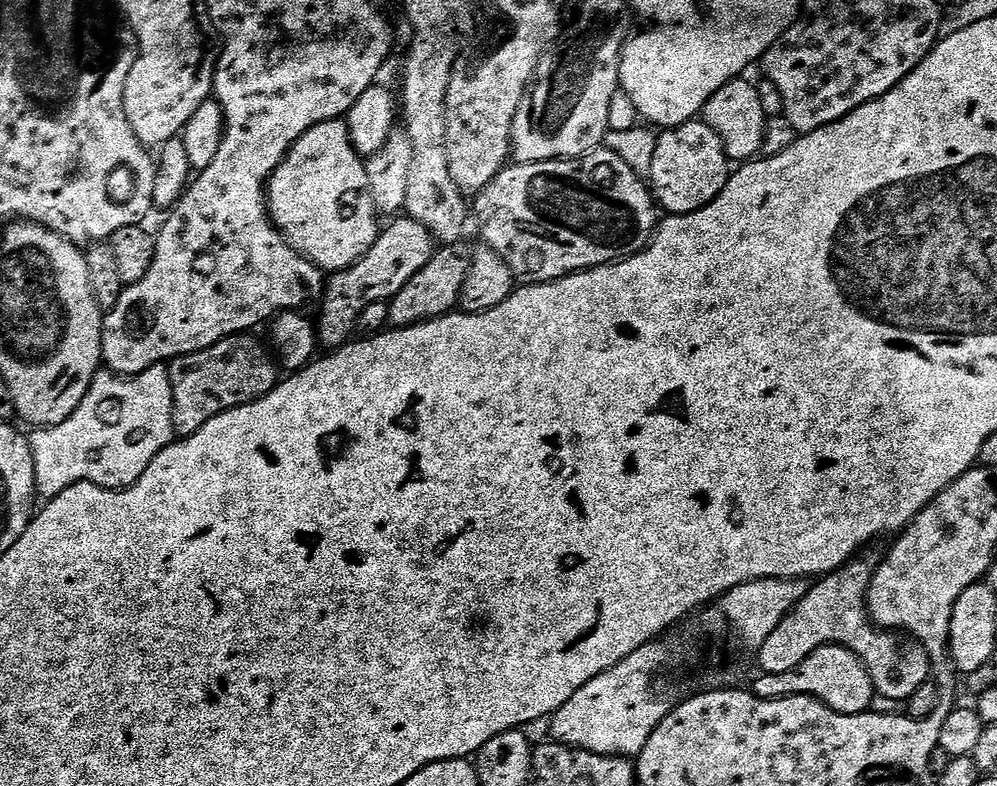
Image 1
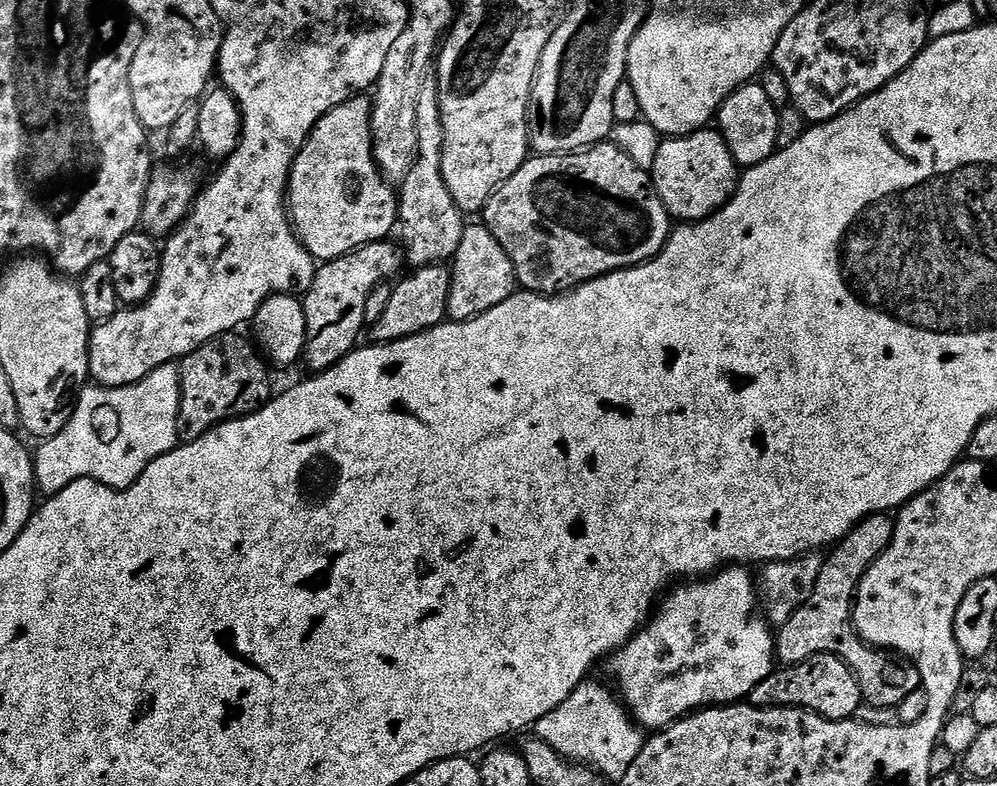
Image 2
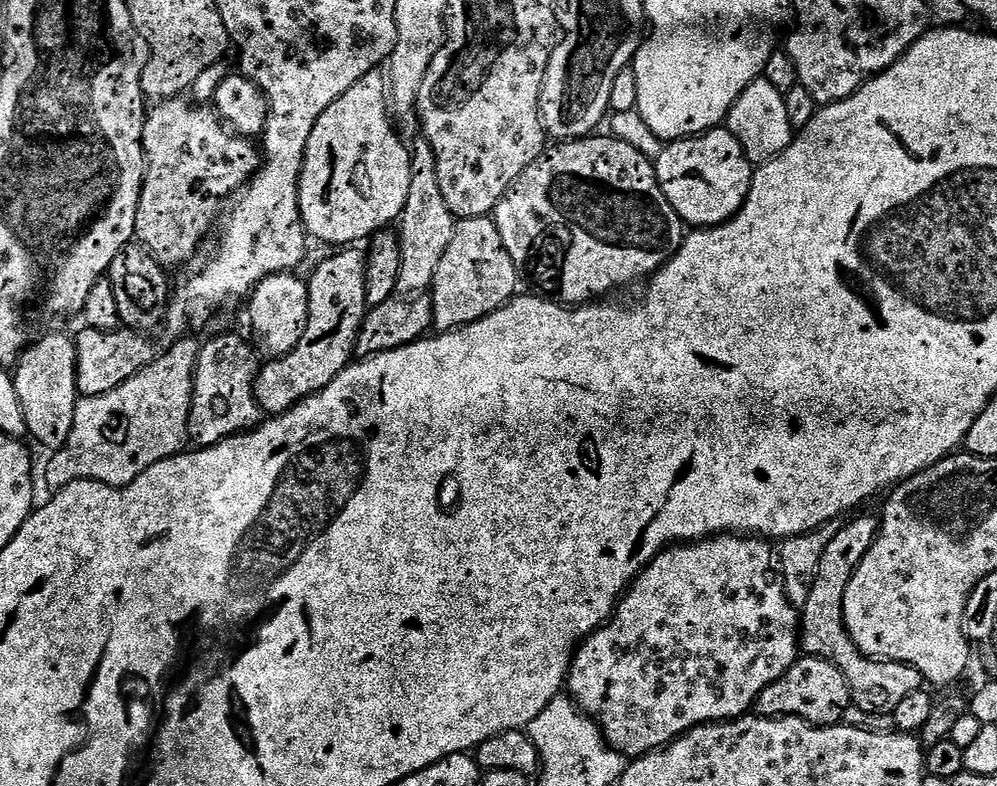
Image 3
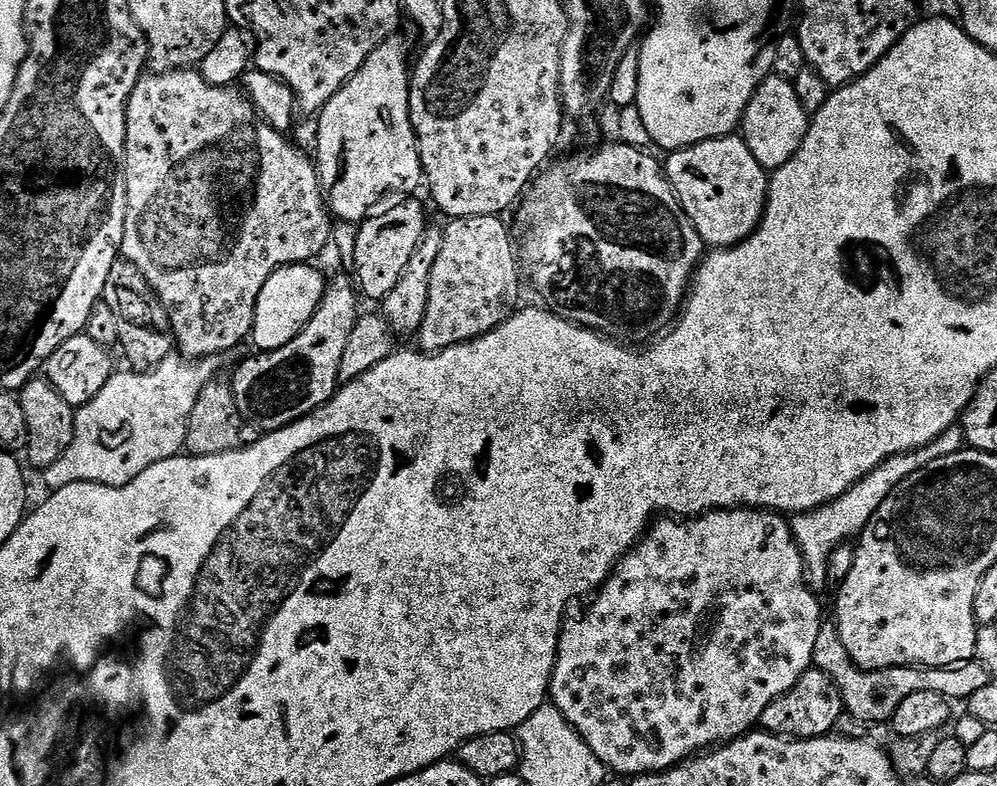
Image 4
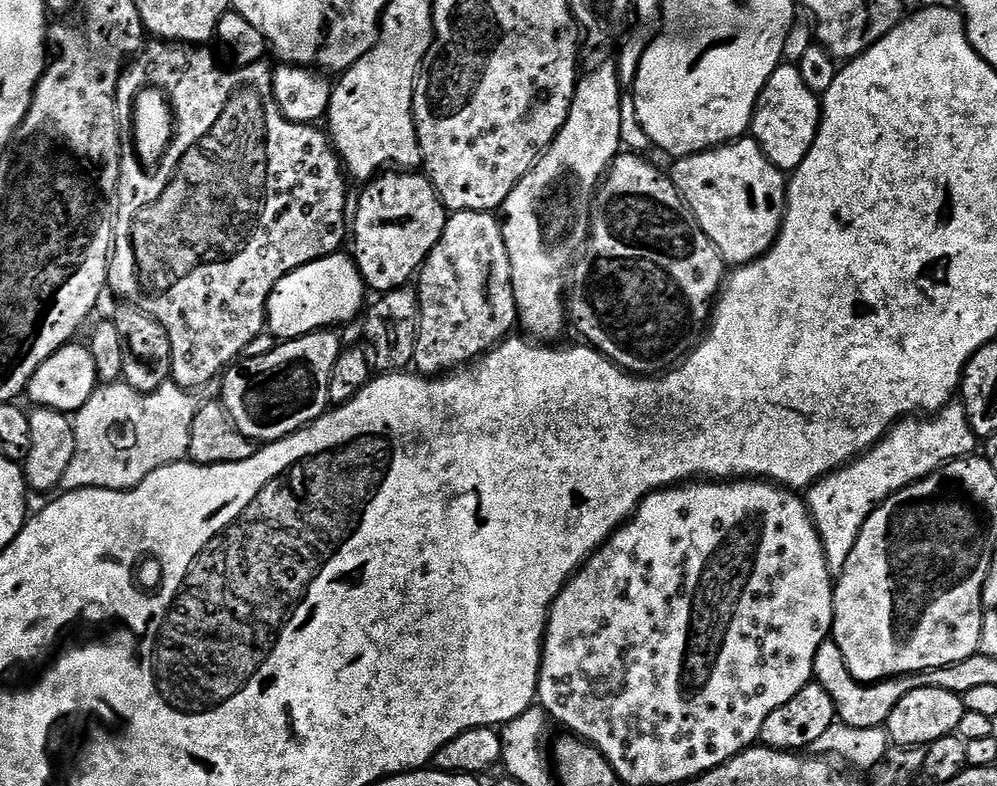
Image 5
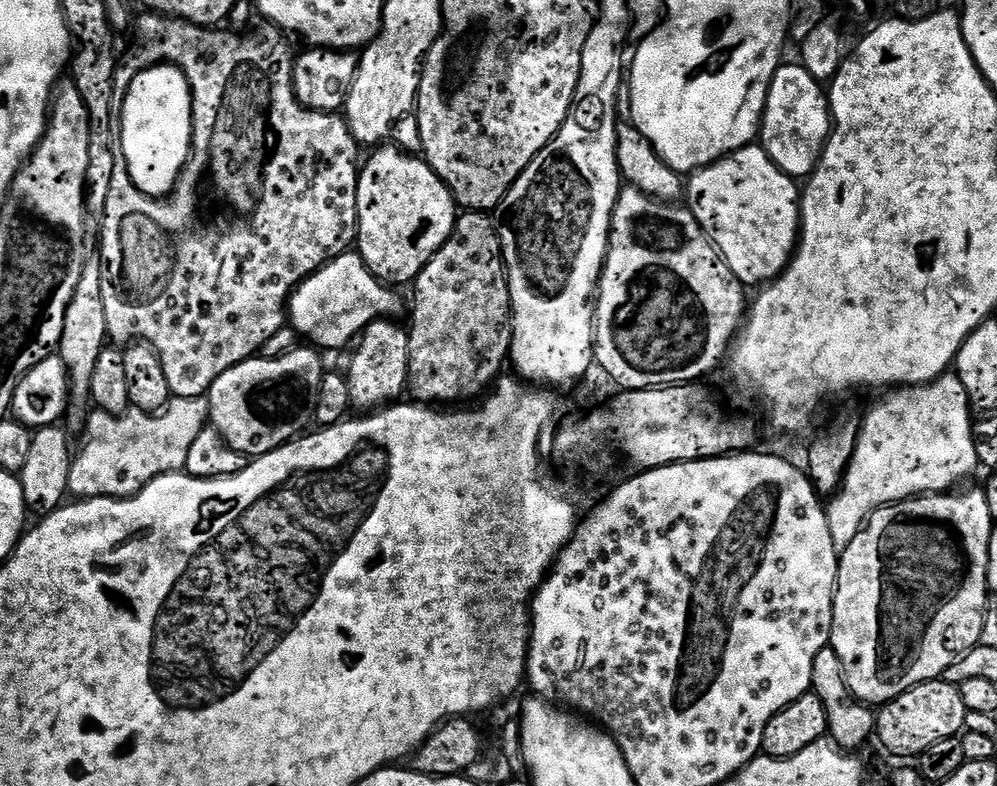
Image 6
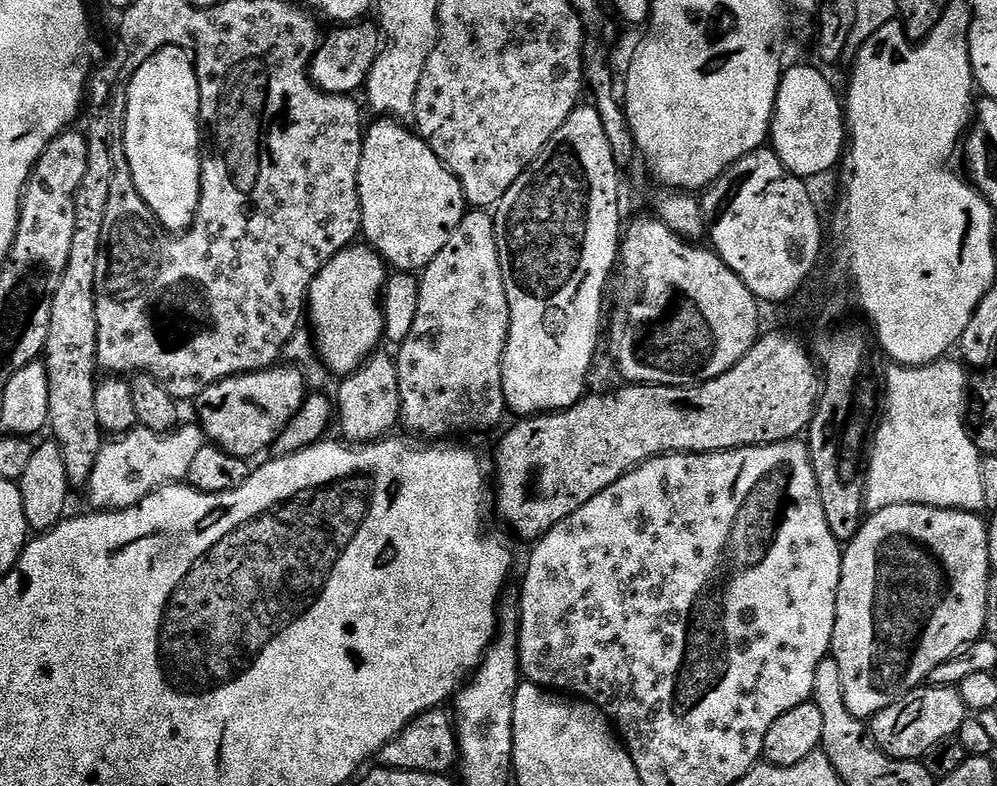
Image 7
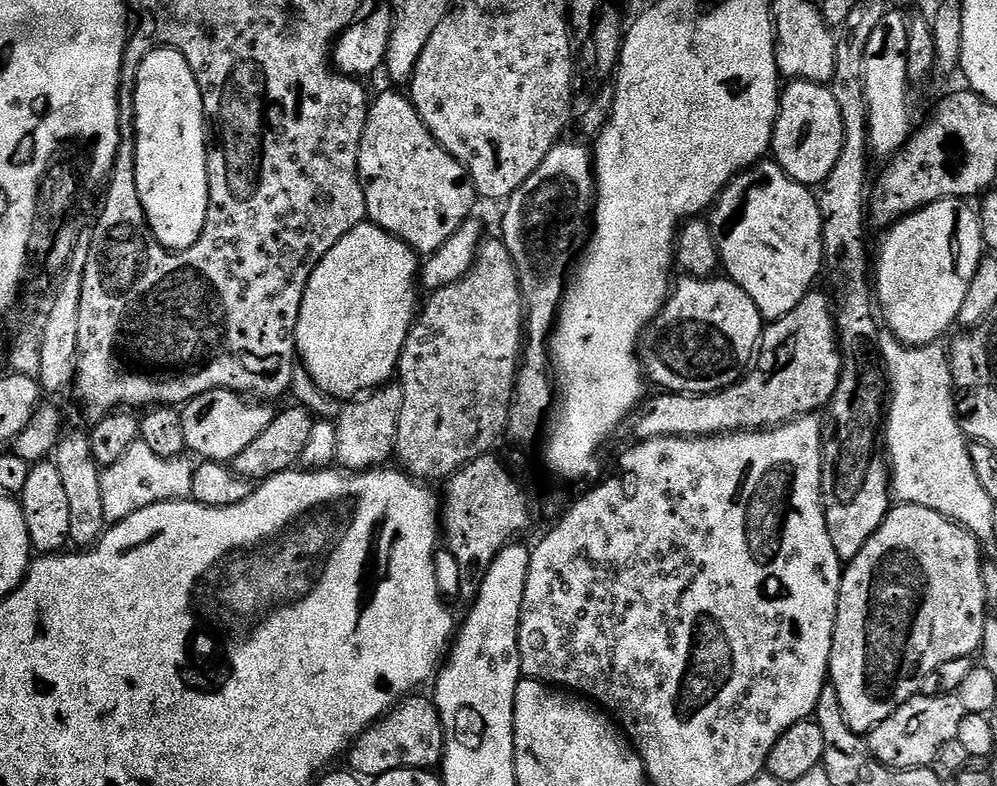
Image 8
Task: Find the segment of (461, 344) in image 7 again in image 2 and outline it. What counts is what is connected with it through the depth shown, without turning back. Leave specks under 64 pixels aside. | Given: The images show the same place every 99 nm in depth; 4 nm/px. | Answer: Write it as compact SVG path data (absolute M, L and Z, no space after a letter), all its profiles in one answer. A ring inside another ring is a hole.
M469 223L462 234L462 242L458 242L456 255L450 261L452 269L452 285L448 295L448 316L453 321L472 320L484 312L494 310L512 293L517 291L516 267L512 260L502 250L498 238L488 229L487 224Z

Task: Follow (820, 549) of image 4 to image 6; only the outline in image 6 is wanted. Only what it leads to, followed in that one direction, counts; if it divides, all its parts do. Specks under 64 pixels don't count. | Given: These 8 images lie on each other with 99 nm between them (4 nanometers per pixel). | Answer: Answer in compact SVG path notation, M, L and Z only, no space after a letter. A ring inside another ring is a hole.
M945 374L928 384L900 386L885 396L888 397L869 416L863 417L860 437L856 439L856 449L844 481L826 504L830 538L834 538L837 550L850 546L873 512L889 504L899 504L901 500L910 500L913 496L955 489L955 484L962 483L980 464L976 453L974 416L968 407L966 386L962 386L959 376Z

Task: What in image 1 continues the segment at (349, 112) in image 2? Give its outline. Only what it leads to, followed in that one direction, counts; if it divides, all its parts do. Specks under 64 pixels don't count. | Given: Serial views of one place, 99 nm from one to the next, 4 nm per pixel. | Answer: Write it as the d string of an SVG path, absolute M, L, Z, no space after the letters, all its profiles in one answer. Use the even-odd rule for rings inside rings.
M343 119L327 120L302 134L286 159L274 170L266 185L268 215L273 224L284 233L284 239L295 252L315 264L325 273L340 272L356 264L374 246L382 231L372 195L368 189L368 169L352 144L347 123Z

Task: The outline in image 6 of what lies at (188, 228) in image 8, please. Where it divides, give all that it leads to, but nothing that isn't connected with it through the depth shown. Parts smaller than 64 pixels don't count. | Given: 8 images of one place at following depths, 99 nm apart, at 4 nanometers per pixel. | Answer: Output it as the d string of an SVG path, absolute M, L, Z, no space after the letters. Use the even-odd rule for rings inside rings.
M161 63L140 71L129 84L122 110L121 141L128 173L138 190L156 199L167 197L191 156L194 121L192 88L182 69Z

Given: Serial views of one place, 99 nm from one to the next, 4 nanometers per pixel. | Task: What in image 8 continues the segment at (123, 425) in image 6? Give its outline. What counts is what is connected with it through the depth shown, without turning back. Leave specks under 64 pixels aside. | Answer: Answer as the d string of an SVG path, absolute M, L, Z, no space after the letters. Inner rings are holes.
M142 442L129 446L118 462L107 465L101 471L102 510L110 522L125 520L146 506L161 504L167 500L186 500L192 495L194 486L193 461L188 458L160 458Z

